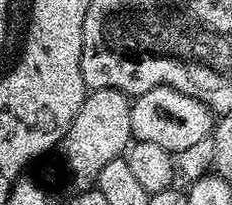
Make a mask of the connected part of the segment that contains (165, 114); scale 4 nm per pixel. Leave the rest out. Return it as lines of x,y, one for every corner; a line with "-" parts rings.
156,87
136,96
131,103
133,139
151,141
163,149
178,153
210,137
215,122
214,112
195,97
187,97
170,87

